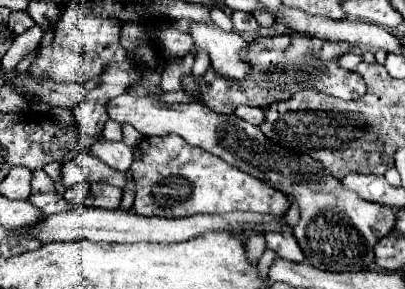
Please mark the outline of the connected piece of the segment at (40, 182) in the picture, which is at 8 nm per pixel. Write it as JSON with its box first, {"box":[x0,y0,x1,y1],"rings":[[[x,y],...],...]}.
{"box":[32,171,54,193],"rings":[[[36,171],[32,177],[32,193],[48,193],[54,191],[54,181],[44,173],[44,171]]]}

